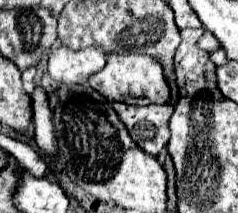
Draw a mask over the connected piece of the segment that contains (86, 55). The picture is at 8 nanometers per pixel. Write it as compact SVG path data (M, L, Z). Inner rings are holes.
M60 46L48 58L48 74L58 84L86 84L90 74L96 74L102 66L106 66L106 56L98 48L70 50Z

